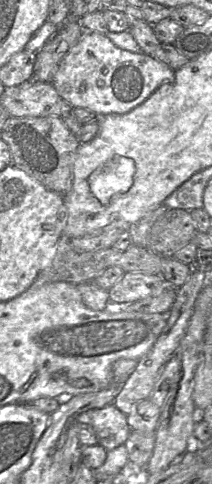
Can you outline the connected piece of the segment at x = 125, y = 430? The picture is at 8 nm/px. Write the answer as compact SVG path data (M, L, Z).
M113 403L82 413L78 416L78 422L91 425L97 435L98 444L107 451L125 444L132 431L127 415Z

